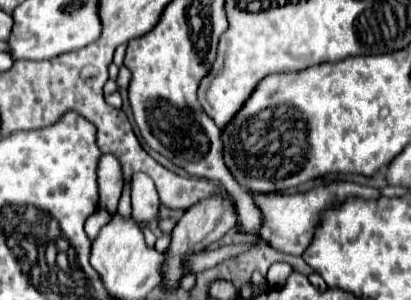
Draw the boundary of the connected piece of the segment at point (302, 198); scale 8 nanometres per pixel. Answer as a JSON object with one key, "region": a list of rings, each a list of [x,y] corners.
{"region":[[[337,181],[325,187],[311,189],[307,193],[295,193],[295,195],[253,195],[255,203],[259,205],[263,213],[263,227],[259,235],[277,251],[285,251],[291,255],[301,255],[307,245],[311,243],[311,237],[315,235],[315,229],[319,227],[323,219],[323,211],[331,207],[343,205],[349,197],[363,197],[363,199],[379,199],[381,191],[373,187],[363,187],[357,183],[347,183],[347,181]]]}

